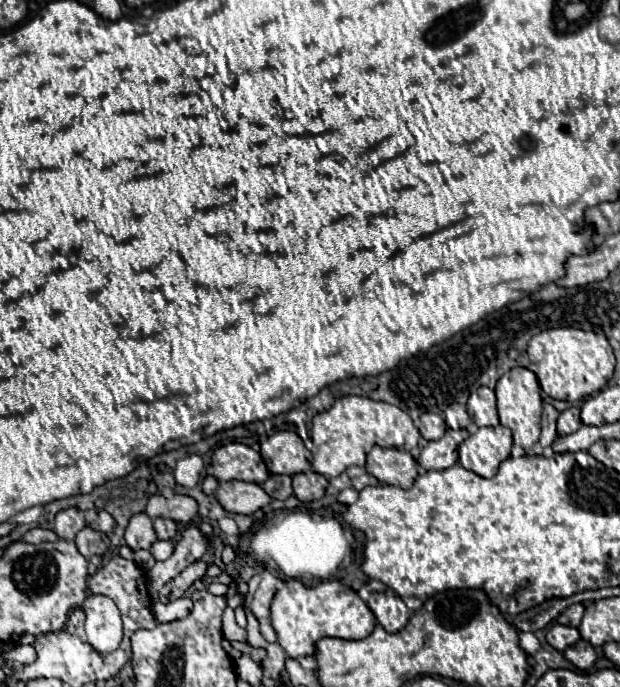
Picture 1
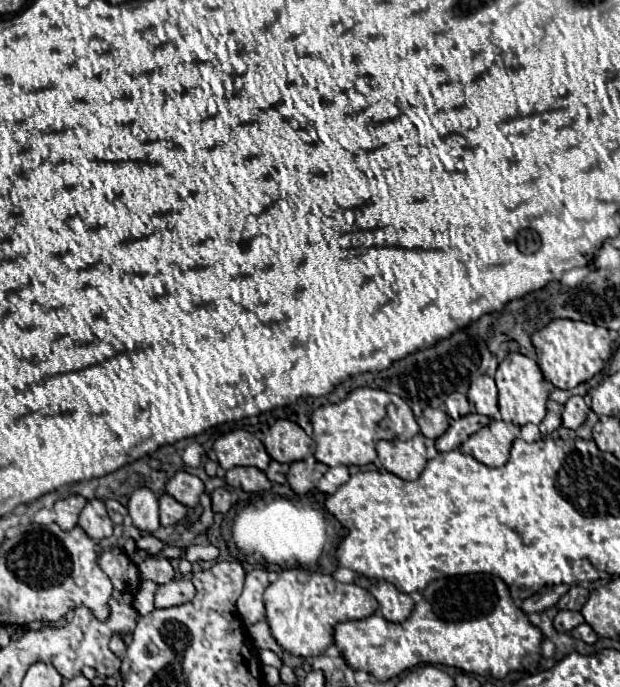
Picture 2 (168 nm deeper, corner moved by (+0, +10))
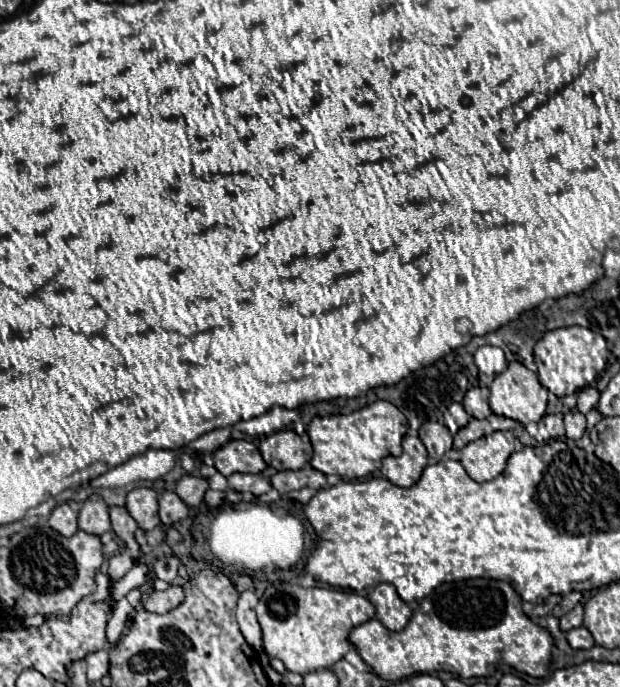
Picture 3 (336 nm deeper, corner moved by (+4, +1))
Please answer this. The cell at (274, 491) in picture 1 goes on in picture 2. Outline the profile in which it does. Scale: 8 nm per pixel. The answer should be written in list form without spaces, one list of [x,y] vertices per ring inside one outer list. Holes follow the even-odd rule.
[[[271,460],[271,464],[269,464],[269,468],[265,470],[265,474],[267,474],[267,478],[269,478],[271,482],[279,482],[279,484],[283,484],[283,482],[285,482],[285,474],[287,474],[287,470],[289,470],[287,464],[281,464],[281,462]]]

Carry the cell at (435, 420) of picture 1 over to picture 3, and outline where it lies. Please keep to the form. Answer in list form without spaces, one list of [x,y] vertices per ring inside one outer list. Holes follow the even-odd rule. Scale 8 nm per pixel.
[[[425,421],[419,429],[419,439],[423,441],[429,457],[441,459],[451,449],[451,433],[445,425],[435,421]]]

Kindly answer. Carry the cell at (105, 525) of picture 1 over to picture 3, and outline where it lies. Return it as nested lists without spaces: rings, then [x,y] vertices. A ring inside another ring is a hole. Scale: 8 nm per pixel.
[[[111,507],[109,509],[109,515],[111,515],[111,525],[113,525],[113,531],[119,539],[127,541],[131,537],[135,537],[135,529],[137,529],[137,523],[135,519],[127,513],[125,507]]]

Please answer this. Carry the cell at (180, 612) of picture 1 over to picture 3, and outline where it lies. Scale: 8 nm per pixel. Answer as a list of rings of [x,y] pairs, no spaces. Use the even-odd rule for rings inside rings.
[[[169,585],[165,591],[153,591],[145,601],[145,609],[163,615],[173,611],[183,599],[185,599],[183,589],[179,585]]]

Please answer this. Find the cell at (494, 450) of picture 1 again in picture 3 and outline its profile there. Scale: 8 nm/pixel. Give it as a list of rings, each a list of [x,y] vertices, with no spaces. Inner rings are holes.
[[[495,431],[461,449],[461,465],[475,481],[491,481],[503,473],[509,455],[515,451],[511,431]]]

